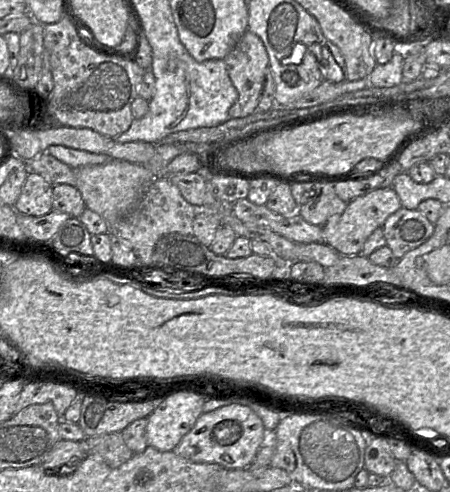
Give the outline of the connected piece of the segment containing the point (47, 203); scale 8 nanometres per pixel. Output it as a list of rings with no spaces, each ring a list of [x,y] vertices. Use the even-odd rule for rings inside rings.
[[[29,172],[13,206],[18,214],[43,216],[52,211],[52,188],[41,175]]]

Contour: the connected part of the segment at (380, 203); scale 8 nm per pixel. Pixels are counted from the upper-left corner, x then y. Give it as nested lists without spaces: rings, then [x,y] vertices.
[[[392,187],[378,188],[363,196],[353,199],[340,215],[332,216],[322,226],[323,242],[337,250],[341,256],[355,256],[361,253],[368,237],[379,227],[383,227],[386,219],[402,207],[400,199]]]

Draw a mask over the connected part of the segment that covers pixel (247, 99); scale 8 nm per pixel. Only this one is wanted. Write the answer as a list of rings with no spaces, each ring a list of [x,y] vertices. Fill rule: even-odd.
[[[247,30],[224,58],[228,75],[238,92],[229,117],[244,118],[252,114],[263,90],[269,57],[262,40]]]

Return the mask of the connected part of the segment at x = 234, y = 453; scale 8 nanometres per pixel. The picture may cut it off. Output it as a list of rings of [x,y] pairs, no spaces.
[[[229,405],[202,413],[173,451],[196,463],[219,464],[225,469],[246,469],[267,439],[267,433],[262,420],[251,408]]]

